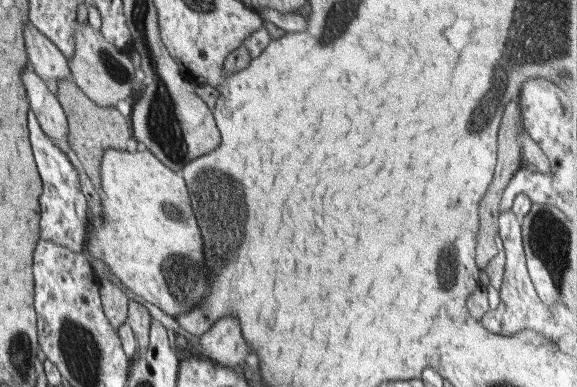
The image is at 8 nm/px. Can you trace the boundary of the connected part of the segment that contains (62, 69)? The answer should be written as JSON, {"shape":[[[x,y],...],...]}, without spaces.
{"shape":[[[30,20],[24,22],[24,45],[29,65],[56,94],[56,82],[73,79],[68,59],[58,46],[42,34]]]}

